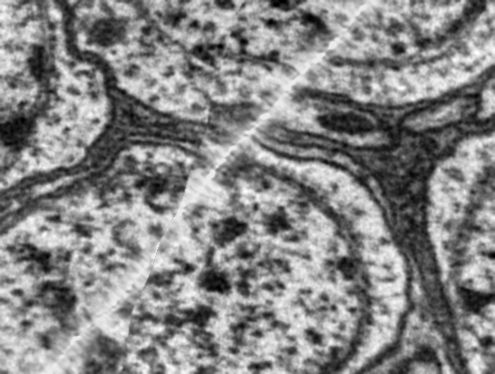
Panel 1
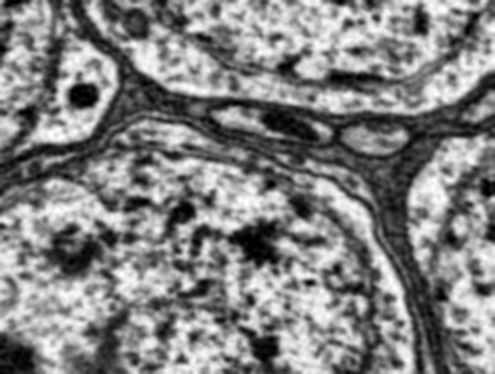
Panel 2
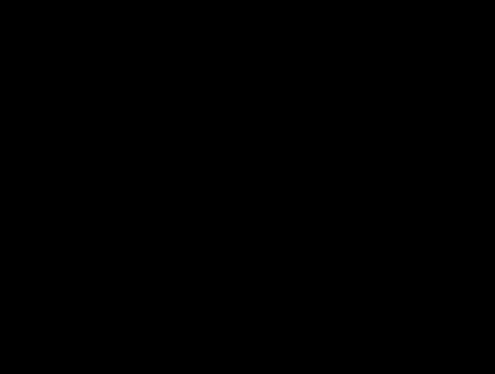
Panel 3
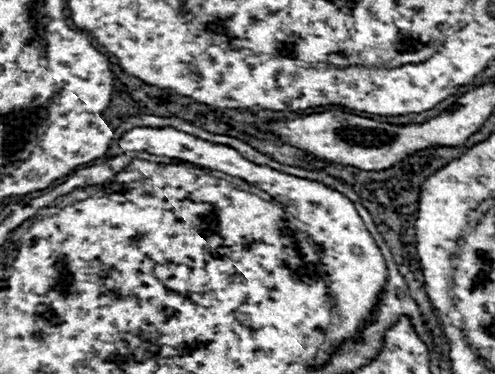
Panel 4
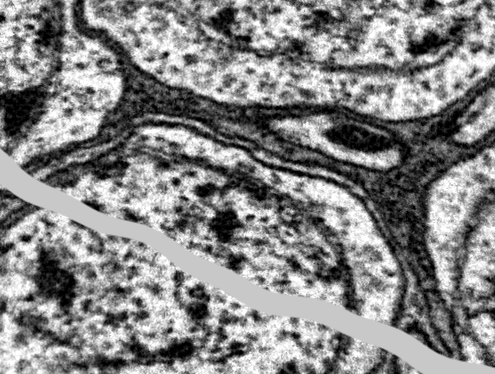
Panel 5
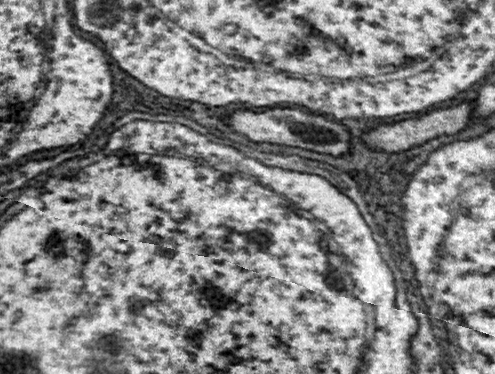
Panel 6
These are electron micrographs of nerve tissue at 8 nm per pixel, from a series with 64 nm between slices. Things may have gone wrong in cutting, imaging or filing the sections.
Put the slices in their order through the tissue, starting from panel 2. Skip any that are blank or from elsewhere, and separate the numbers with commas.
2, 6, 1, 5, 4

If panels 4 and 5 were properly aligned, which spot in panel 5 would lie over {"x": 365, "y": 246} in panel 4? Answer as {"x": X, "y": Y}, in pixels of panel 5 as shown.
{"x": 378, "y": 247}

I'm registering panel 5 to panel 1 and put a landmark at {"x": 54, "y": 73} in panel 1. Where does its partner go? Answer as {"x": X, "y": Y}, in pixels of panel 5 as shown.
{"x": 65, "y": 50}

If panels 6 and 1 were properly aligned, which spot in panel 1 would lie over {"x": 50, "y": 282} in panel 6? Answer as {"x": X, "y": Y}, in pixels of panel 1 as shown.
{"x": 34, "y": 297}

